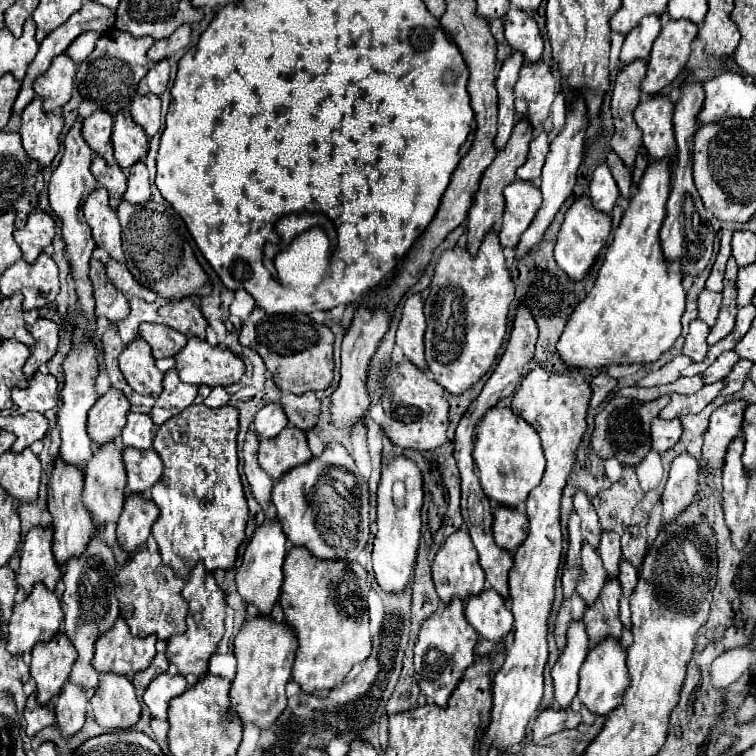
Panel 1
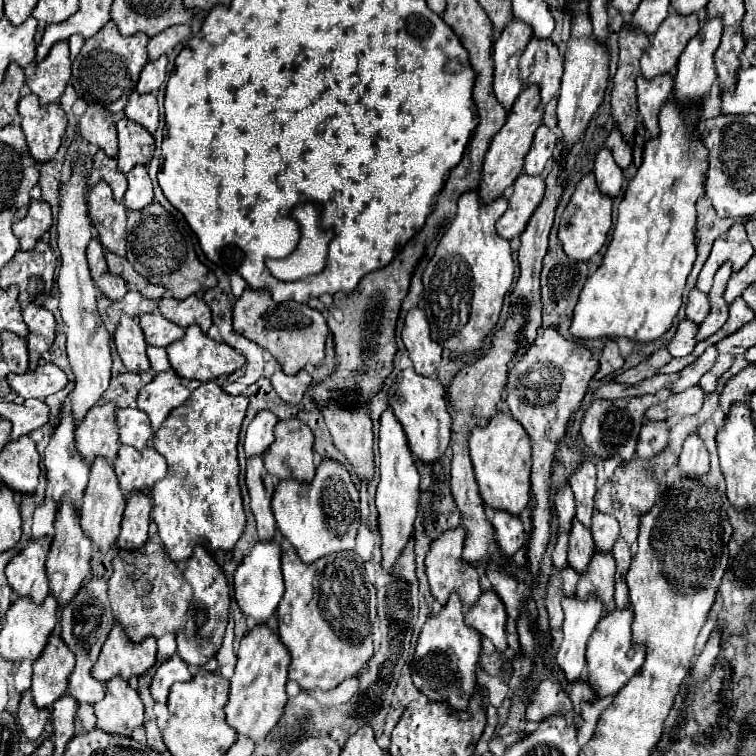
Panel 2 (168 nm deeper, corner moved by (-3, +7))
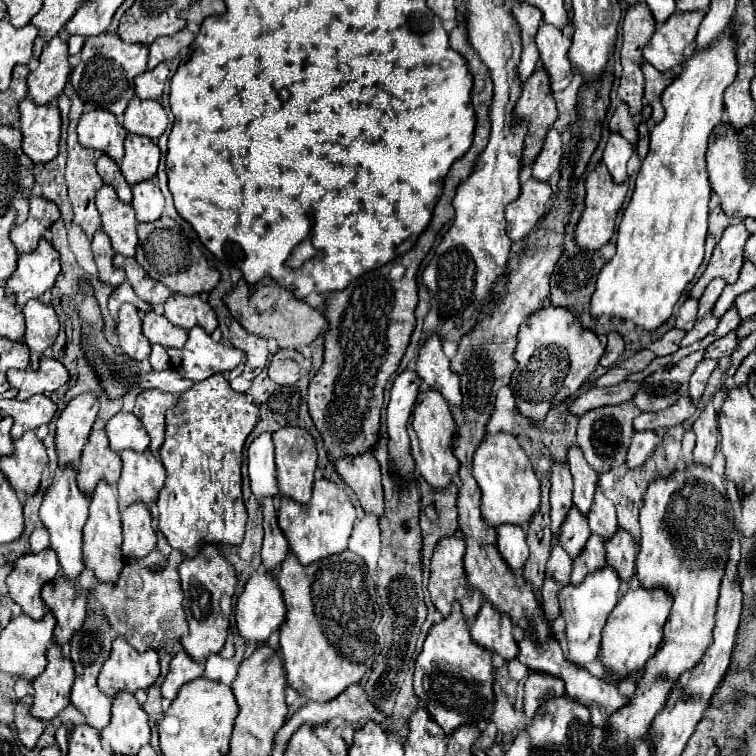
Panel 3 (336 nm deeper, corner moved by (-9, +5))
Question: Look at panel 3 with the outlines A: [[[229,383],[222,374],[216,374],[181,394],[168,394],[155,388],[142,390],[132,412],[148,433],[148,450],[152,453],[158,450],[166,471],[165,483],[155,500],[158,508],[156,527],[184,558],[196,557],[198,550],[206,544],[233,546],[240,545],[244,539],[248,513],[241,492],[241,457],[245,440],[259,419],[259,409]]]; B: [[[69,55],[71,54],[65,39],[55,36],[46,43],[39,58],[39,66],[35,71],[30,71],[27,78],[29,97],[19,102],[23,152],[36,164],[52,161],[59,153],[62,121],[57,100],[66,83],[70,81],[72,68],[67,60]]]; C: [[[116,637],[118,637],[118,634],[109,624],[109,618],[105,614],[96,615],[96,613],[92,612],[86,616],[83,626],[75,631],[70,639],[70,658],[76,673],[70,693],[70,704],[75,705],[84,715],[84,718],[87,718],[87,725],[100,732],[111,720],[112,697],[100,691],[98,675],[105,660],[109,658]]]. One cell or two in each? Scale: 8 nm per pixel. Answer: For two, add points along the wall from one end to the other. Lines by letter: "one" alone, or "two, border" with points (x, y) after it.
A: two, border (179, 394), (174, 405), (165, 414), (163, 441), (159, 449)
B: two, border (28, 97), (37, 104), (56, 101)
C: one

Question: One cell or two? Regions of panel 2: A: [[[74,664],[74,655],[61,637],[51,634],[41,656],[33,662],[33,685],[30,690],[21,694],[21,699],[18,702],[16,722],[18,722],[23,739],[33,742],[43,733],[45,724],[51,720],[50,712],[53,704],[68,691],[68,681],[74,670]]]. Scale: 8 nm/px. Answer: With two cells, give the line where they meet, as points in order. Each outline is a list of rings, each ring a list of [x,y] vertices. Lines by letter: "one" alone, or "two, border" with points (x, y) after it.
A: two, border (30, 689), (32, 702), (38, 708), (46, 708), (50, 711)

